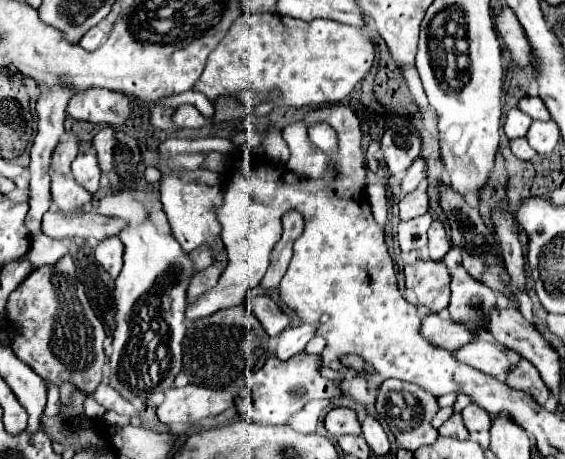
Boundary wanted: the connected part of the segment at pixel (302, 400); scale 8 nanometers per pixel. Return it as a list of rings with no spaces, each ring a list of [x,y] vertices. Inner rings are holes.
[[[298,353],[288,361],[278,361],[276,357],[270,355],[266,365],[258,373],[254,373],[254,377],[250,377],[246,387],[248,395],[236,399],[239,415],[247,421],[266,423],[266,425],[286,423],[290,415],[300,411],[312,399],[332,399],[342,395],[340,389],[330,379],[322,377],[320,355],[306,355],[306,353]]]

